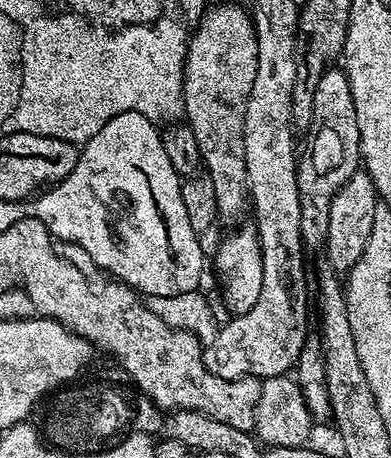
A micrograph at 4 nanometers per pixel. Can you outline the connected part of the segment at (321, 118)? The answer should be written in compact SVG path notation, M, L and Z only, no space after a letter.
M332 66L317 82L317 94L313 94L313 118L309 129L311 157L300 159L297 167L299 197L301 198L301 238L308 249L322 249L329 234L329 208L333 198L349 178L361 168L359 131L357 130L357 106L353 106L353 94L349 78L342 67Z

